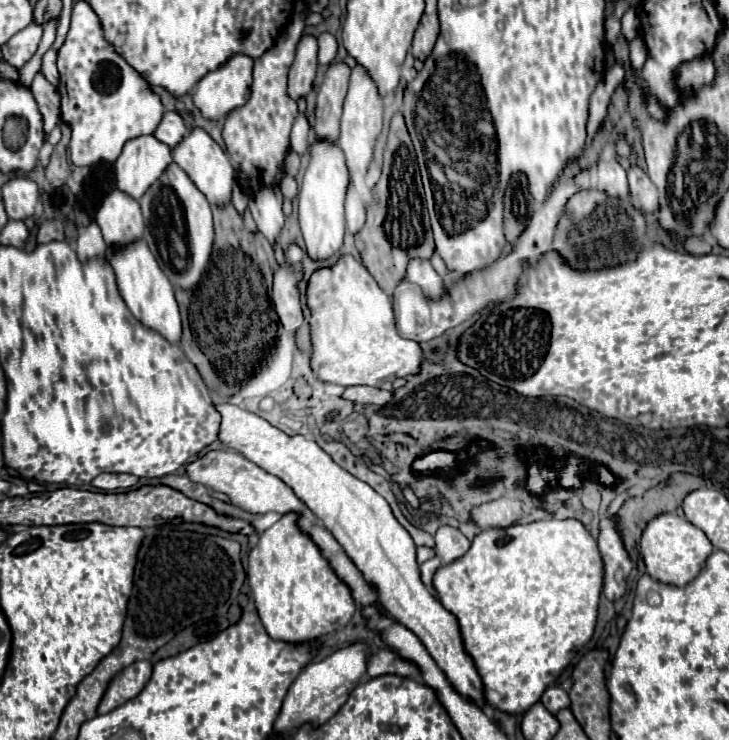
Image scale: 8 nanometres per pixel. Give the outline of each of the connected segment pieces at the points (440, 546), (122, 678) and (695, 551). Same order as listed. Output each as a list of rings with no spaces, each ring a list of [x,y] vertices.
[[[439,527],[435,535],[435,543],[437,543],[435,545],[437,555],[441,557],[443,563],[451,563],[463,557],[471,547],[471,541],[459,529],[453,529],[453,527]]]
[[[137,661],[129,667],[125,667],[111,683],[109,689],[105,691],[105,697],[101,699],[99,713],[109,713],[123,705],[125,701],[137,697],[145,683],[151,679],[151,669],[153,665],[149,661]]]
[[[663,513],[647,523],[643,537],[641,537],[639,551],[647,565],[647,573],[655,581],[681,587],[681,585],[687,585],[693,577],[697,577],[701,565],[713,551],[713,545],[707,539],[707,535],[699,527],[689,523],[687,519],[683,519],[675,513]]]

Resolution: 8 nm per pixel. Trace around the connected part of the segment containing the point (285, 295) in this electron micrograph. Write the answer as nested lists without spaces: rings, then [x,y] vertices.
[[[289,243],[289,247],[285,249],[285,265],[275,271],[273,303],[287,331],[297,331],[305,321],[299,299],[299,281],[303,279],[303,257],[305,251],[297,243]]]

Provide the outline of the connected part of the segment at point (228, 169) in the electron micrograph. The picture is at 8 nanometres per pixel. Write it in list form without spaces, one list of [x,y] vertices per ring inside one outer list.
[[[193,129],[189,135],[181,139],[181,143],[173,149],[173,161],[189,175],[189,179],[205,195],[209,205],[223,207],[231,201],[231,191],[235,187],[235,169],[227,153],[203,129]]]

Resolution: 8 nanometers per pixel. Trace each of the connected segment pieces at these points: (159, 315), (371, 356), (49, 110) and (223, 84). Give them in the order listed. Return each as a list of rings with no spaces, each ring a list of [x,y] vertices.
[[[141,239],[133,245],[127,245],[125,249],[117,249],[111,255],[111,265],[117,275],[121,297],[125,299],[133,317],[141,325],[163,335],[169,343],[177,343],[181,339],[181,315],[179,315],[179,307],[175,301],[175,291],[173,291],[171,281],[165,277],[165,273],[157,265],[153,253],[149,253],[149,247],[145,245],[145,241]]]
[[[343,255],[331,269],[321,269],[311,275],[307,305],[311,307],[311,367],[321,381],[343,387],[379,387],[399,377],[421,373],[421,345],[397,333],[391,297],[381,291],[365,265],[351,255]]]
[[[37,75],[33,79],[31,91],[39,105],[43,121],[45,121],[45,135],[49,135],[61,117],[61,95],[59,95],[57,87],[51,85],[43,75]]]
[[[237,55],[229,59],[221,69],[207,73],[193,89],[193,103],[201,111],[201,115],[209,121],[221,121],[233,109],[243,107],[251,97],[251,69],[253,69],[253,59]]]

